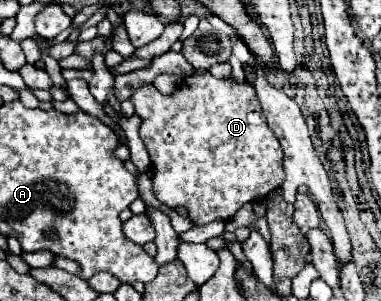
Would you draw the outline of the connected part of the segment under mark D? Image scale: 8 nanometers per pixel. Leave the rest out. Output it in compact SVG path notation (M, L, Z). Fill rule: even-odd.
M209 72L191 74L173 94L161 94L153 84L145 84L129 98L135 114L141 118L139 136L151 156L153 192L169 208L185 206L195 226L215 220L231 220L245 202L265 198L273 188L283 184L283 150L277 136L267 126L261 104L251 84L237 84L231 78L219 80Z

